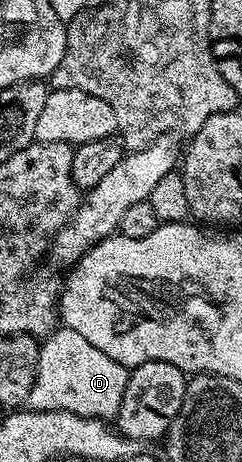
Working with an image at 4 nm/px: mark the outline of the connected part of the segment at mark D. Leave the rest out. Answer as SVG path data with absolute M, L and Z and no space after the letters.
M66 327L55 329L41 343L35 382L27 407L38 412L70 412L96 419L113 419L125 394L129 369L91 345L82 334Z

